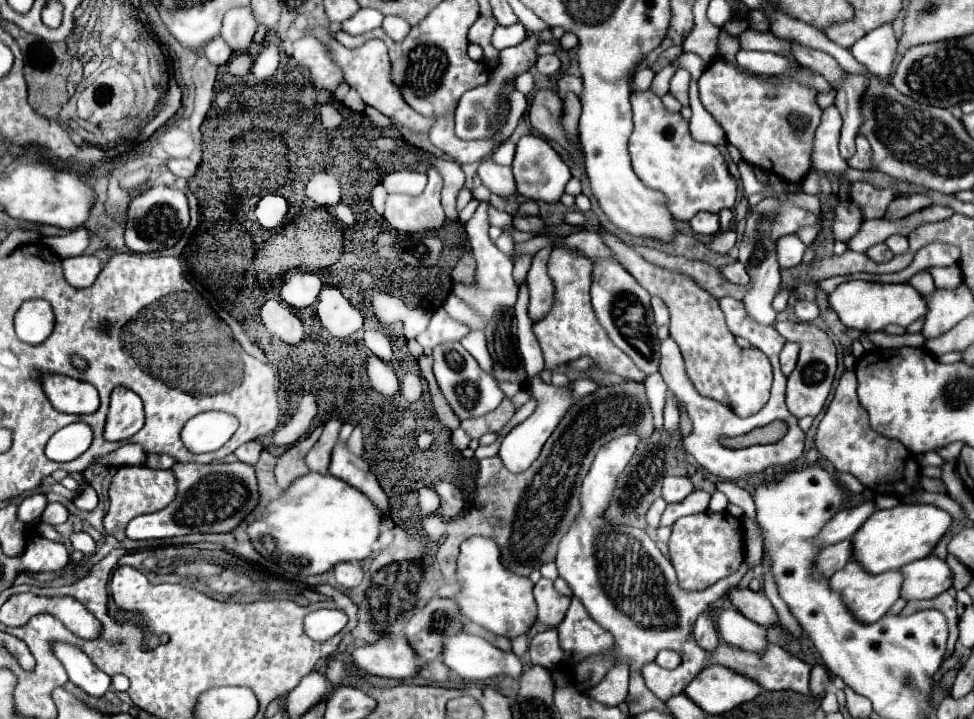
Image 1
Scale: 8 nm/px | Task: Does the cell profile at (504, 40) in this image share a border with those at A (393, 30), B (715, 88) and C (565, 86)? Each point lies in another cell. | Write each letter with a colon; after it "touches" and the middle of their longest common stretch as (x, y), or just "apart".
A: apart
B: apart
C: apart

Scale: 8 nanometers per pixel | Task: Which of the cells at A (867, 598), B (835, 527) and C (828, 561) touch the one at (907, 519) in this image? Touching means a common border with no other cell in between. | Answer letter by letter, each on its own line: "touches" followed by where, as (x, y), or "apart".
A: touches (870, 571)
B: touches (864, 523)
C: touches (852, 548)

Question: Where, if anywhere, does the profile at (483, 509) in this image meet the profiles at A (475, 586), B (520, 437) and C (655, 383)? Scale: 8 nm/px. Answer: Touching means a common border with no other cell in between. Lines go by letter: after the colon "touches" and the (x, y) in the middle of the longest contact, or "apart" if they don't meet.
A: touches (499, 551)
B: touches (541, 448)
C: touches (649, 406)

